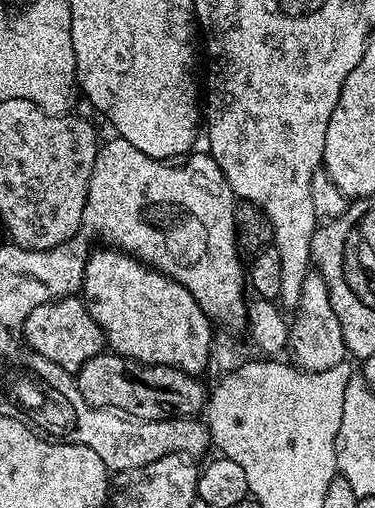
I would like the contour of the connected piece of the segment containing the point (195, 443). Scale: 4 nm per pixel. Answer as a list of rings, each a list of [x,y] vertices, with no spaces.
[[[34,353],[31,365],[43,376],[50,389],[52,409],[38,410],[38,416],[47,426],[49,435],[68,445],[84,445],[101,458],[108,471],[124,473],[145,463],[153,463],[165,455],[182,453],[192,459],[199,459],[206,449],[212,448],[211,433],[202,420],[190,417],[170,417],[167,421],[136,421],[114,409],[95,409],[81,395],[73,374],[65,367],[57,367],[53,359],[45,359]]]

